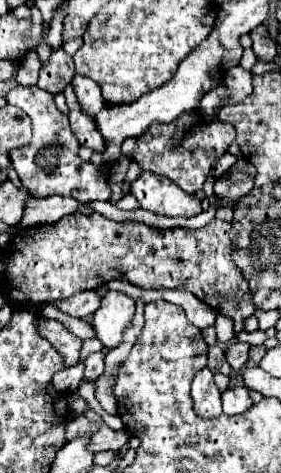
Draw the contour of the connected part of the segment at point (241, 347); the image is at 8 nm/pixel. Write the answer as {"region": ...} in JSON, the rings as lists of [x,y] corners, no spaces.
{"region":[[[236,340],[226,346],[226,358],[228,358],[232,370],[244,368],[246,358],[248,358],[248,350],[250,350],[250,346],[246,342],[236,342]]]}

